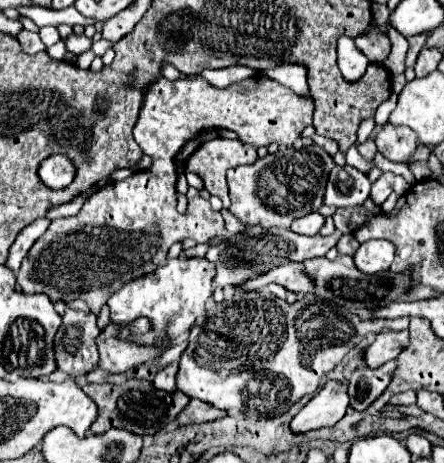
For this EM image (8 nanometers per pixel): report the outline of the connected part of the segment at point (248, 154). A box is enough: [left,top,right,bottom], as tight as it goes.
[184,137,258,207]

